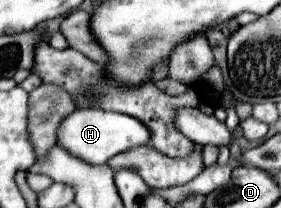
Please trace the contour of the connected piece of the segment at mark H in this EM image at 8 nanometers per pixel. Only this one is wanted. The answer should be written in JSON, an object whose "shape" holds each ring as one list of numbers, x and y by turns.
{"shape":[[76,108,56,128,56,144,88,164,106,164,108,158,148,142,150,142,150,132,140,120,128,114,94,110,94,108]]}

